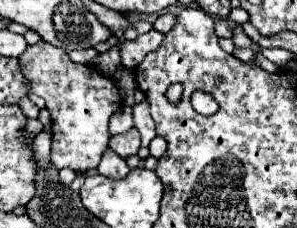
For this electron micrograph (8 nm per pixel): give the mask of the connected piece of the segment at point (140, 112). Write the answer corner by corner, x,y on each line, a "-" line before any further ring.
144,99
142,103
132,105
132,111
134,111
134,127
136,127
136,129
140,131
140,135
142,135
142,145
140,145
138,157
140,157
140,159
146,159
146,157
148,157
148,145
150,145
150,141
156,137
154,119
152,119
152,115
150,115
150,103
148,103
148,99

